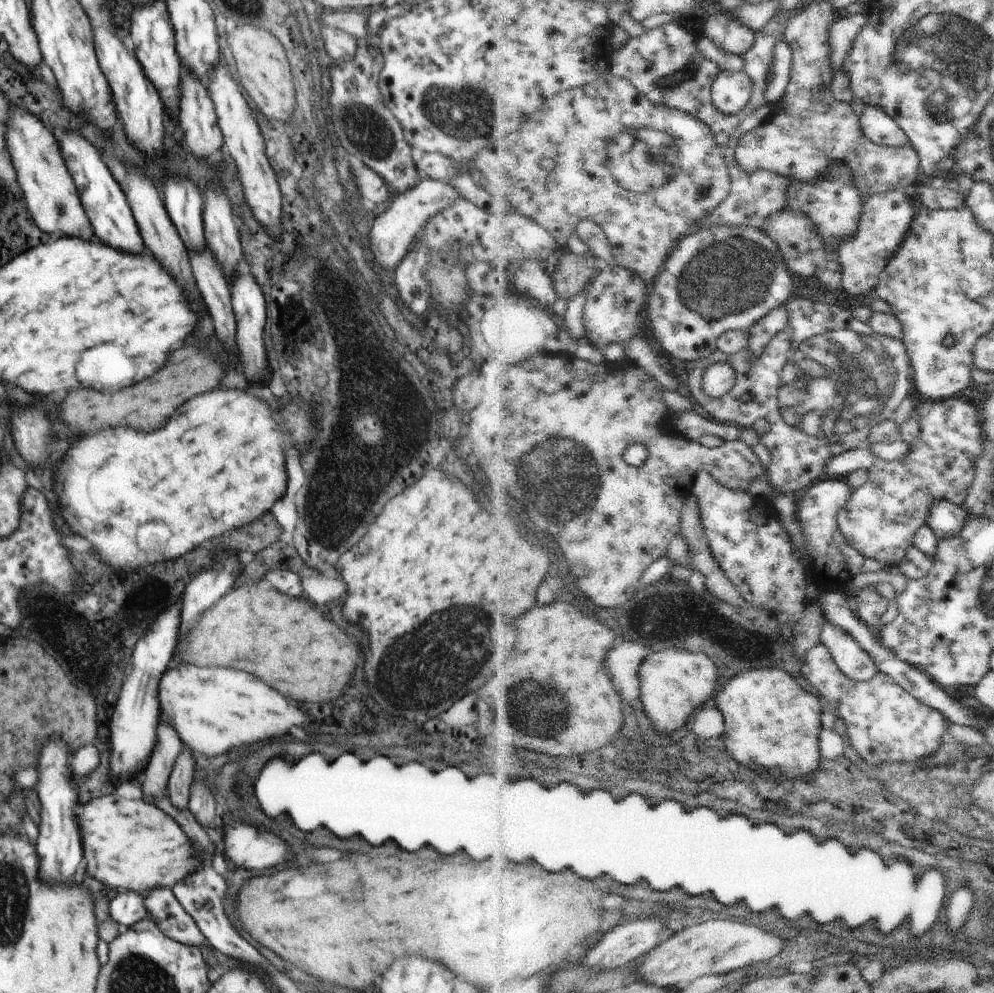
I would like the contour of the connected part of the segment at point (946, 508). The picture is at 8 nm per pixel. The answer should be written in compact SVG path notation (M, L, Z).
M938 501L933 506L929 524L937 532L939 540L951 539L967 525L967 512L950 501Z

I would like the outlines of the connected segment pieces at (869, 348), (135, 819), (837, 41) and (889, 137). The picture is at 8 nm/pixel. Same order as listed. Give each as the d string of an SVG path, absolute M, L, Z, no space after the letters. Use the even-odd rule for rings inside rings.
M796 297L793 301L790 301L789 313L789 323L773 337L764 354L762 354L759 359L751 359L752 352L749 352L747 348L735 355L728 354L718 349L710 358L701 360L698 364L690 367L689 371L689 386L691 391L700 402L701 406L703 406L710 415L715 416L716 419L720 419L722 422L738 424L742 428L756 427L758 422L767 421L769 431L765 434L761 442L767 444L773 452L773 463L768 470L769 482L782 493L794 493L797 490L802 490L802 488L808 490L813 482L817 483L817 481L827 477L827 468L837 456L842 456L842 454L848 451L865 448L869 436L873 434L873 430L876 427L880 427L881 424L885 423L888 419L893 418L893 415L896 414L901 404L912 394L912 390L915 387L913 362L906 343L902 339L895 339L894 337L876 332L873 325L858 318L852 309L848 310L848 308L843 308L842 306L832 306L825 303L820 304L820 302L814 302L814 300L808 298ZM716 363L733 364L738 373L736 386L725 397L714 398L704 395L705 374L709 371L709 368L713 367Z
M116 794L93 798L79 808L76 816L86 864L84 872L110 888L124 888L142 895L156 887L172 889L201 865L201 851L193 848L180 825L170 815L166 816L160 807L143 799L128 799Z
M869 14L848 15L836 21L830 27L830 44L832 45L832 68L837 73L845 63L852 47L864 27L867 27Z
M867 106L861 117L867 137L876 144L887 147L912 147L908 133L883 108Z

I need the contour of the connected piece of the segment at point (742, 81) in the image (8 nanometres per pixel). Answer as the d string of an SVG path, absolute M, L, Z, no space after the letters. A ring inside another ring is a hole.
M721 71L713 86L713 99L722 112L729 115L740 114L750 106L754 94L754 82L743 71Z

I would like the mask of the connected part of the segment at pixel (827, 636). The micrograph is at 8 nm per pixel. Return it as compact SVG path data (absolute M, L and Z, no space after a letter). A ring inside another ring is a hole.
M831 621L825 623L821 642L831 650L838 666L854 680L870 682L881 671L856 639Z

